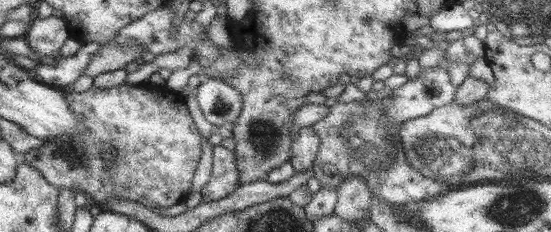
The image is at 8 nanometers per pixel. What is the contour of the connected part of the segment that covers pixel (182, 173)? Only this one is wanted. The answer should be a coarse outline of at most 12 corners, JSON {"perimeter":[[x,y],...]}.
{"perimeter":[[67,89],[87,132],[19,161],[147,210],[189,192],[201,136],[181,92]]}

